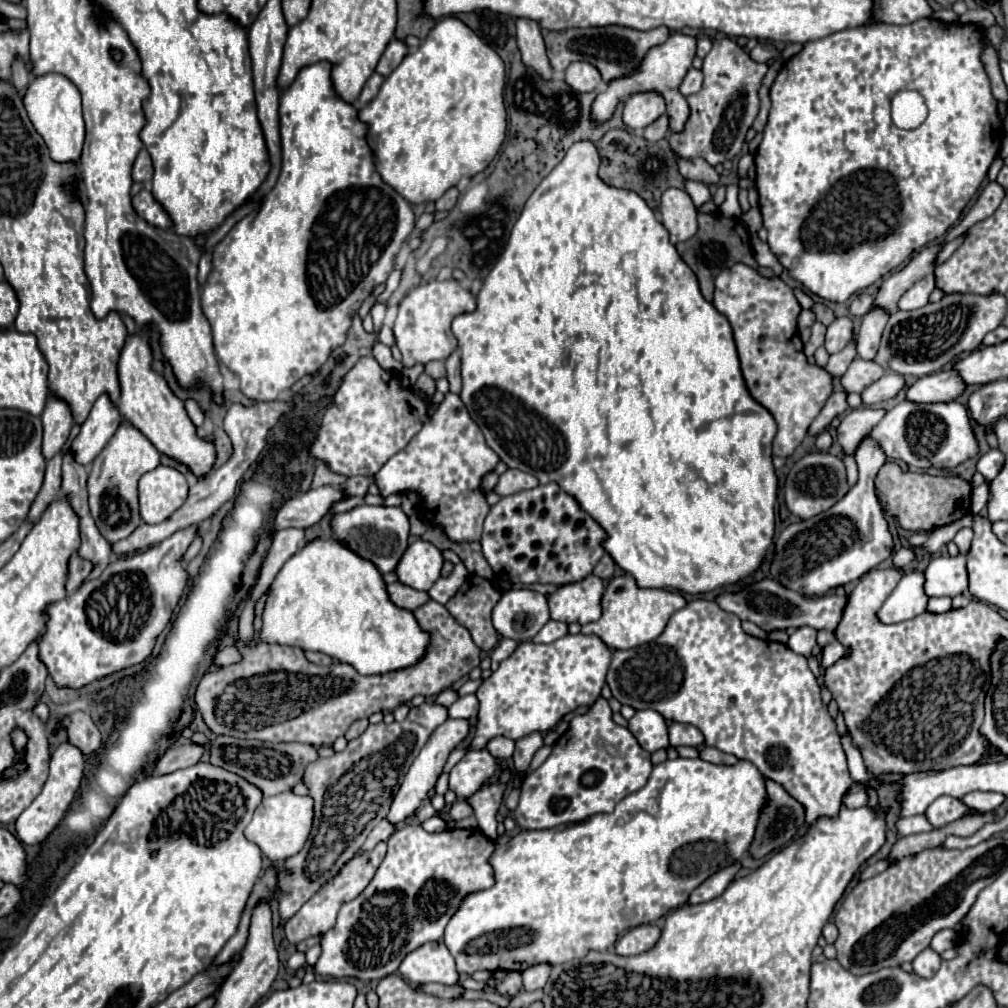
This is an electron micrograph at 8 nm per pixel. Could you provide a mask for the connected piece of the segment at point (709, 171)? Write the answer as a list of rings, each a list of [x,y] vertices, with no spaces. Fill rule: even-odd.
[[[694,158],[694,160],[678,160],[680,166],[680,174],[686,180],[696,180],[702,184],[718,184],[720,176],[718,172],[702,158]]]

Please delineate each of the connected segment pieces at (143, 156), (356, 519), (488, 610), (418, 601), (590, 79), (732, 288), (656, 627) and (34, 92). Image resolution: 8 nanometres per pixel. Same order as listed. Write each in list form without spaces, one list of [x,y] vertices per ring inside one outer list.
[[[146,148],[140,150],[136,162],[134,162],[134,170],[132,170],[132,178],[136,182],[142,182],[144,186],[148,186],[152,182],[152,176],[154,176],[154,166],[152,166],[152,158],[148,154]]]
[[[356,506],[348,512],[336,514],[332,518],[332,528],[334,534],[340,542],[348,544],[358,556],[374,562],[382,574],[394,572],[400,558],[404,556],[408,548],[408,516],[402,512],[400,506]]]
[[[468,576],[458,592],[446,602],[448,612],[458,624],[468,628],[474,644],[488,652],[498,644],[498,632],[492,626],[492,608],[500,600],[494,584],[480,576]]]
[[[394,582],[394,584],[388,584],[388,594],[390,594],[390,600],[400,606],[400,608],[406,608],[406,610],[416,610],[418,606],[426,604],[430,600],[428,592],[420,592],[420,590],[414,590],[406,584],[400,584],[400,582]]]
[[[572,62],[566,68],[566,84],[572,86],[574,90],[592,92],[600,82],[602,82],[602,76],[598,68],[592,66],[590,62]]]
[[[734,264],[718,274],[712,304],[726,316],[734,330],[742,374],[752,398],[760,402],[778,424],[772,454],[786,458],[804,440],[808,426],[834,390],[832,376],[824,368],[808,364],[802,352],[802,340],[796,326],[802,308],[794,298],[792,288],[778,276],[766,278],[746,264]]]
[[[624,574],[610,580],[602,598],[602,616],[596,622],[584,624],[582,634],[596,634],[610,650],[630,650],[656,640],[666,628],[670,616],[686,606],[680,592],[664,588],[640,588],[634,576]]]
[[[46,74],[32,80],[24,96],[24,106],[34,122],[34,128],[42,134],[50,156],[56,162],[78,162],[84,142],[84,118],[78,88],[62,74]]]

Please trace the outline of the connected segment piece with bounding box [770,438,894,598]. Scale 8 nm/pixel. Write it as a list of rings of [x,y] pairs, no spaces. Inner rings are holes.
[[[866,438],[856,450],[856,464],[860,472],[858,484],[852,486],[850,492],[830,510],[810,520],[790,524],[780,532],[774,546],[774,558],[770,562],[770,574],[776,582],[802,596],[824,596],[836,586],[858,580],[864,572],[892,556],[892,534],[874,494],[874,478],[884,462],[886,456],[880,446]]]

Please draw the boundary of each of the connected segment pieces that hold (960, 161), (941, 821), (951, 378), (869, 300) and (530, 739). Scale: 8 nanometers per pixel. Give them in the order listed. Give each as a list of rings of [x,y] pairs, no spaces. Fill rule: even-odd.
[[[924,18],[906,26],[878,22],[852,30],[842,30],[828,38],[806,42],[796,56],[786,60],[786,64],[782,66],[770,88],[772,108],[768,114],[768,124],[764,128],[764,138],[754,156],[756,188],[760,194],[760,212],[764,218],[764,228],[768,230],[768,244],[772,252],[778,256],[778,260],[790,272],[790,276],[802,282],[812,294],[818,294],[832,302],[846,302],[854,292],[868,288],[870,284],[886,276],[890,270],[898,268],[916,250],[944,236],[946,230],[960,218],[964,206],[970,202],[972,194],[976,194],[982,180],[986,178],[986,172],[992,160],[996,158],[1004,136],[1002,120],[998,118],[996,112],[996,100],[990,94],[990,80],[986,78],[980,52],[982,52],[982,30],[978,32],[976,24],[964,24],[964,26],[944,24],[934,18]],[[900,90],[918,90],[926,98],[930,114],[926,122],[916,130],[898,130],[890,122],[890,98],[894,96],[894,92]]]
[[[942,796],[935,800],[926,811],[928,821],[935,828],[942,828],[954,820],[960,820],[964,816],[968,816],[972,810],[960,802],[958,798],[952,798],[952,796]]]
[[[944,368],[936,374],[920,378],[916,384],[912,384],[906,390],[906,398],[912,402],[950,402],[962,396],[966,390],[964,380],[958,376],[958,372],[952,368]]]
[[[862,292],[862,294],[858,294],[858,296],[852,300],[850,312],[852,312],[854,316],[864,316],[864,314],[870,310],[870,306],[872,306],[872,304],[874,304],[874,298],[872,298],[870,294]]]
[[[532,732],[528,736],[522,736],[516,740],[516,750],[514,750],[514,768],[518,772],[526,772],[526,768],[530,766],[530,760],[534,756],[534,752],[542,746],[542,734],[540,732]]]

